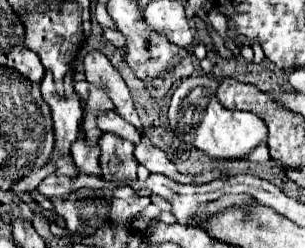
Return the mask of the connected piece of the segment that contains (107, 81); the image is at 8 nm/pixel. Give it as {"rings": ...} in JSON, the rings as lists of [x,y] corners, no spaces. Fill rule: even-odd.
{"rings":[[[88,52],[84,56],[84,74],[90,84],[102,86],[106,94],[110,94],[110,100],[114,102],[114,112],[126,118],[126,122],[130,122],[132,126],[136,126],[138,132],[142,132],[142,122],[132,104],[132,96],[110,60],[100,52]]]}

